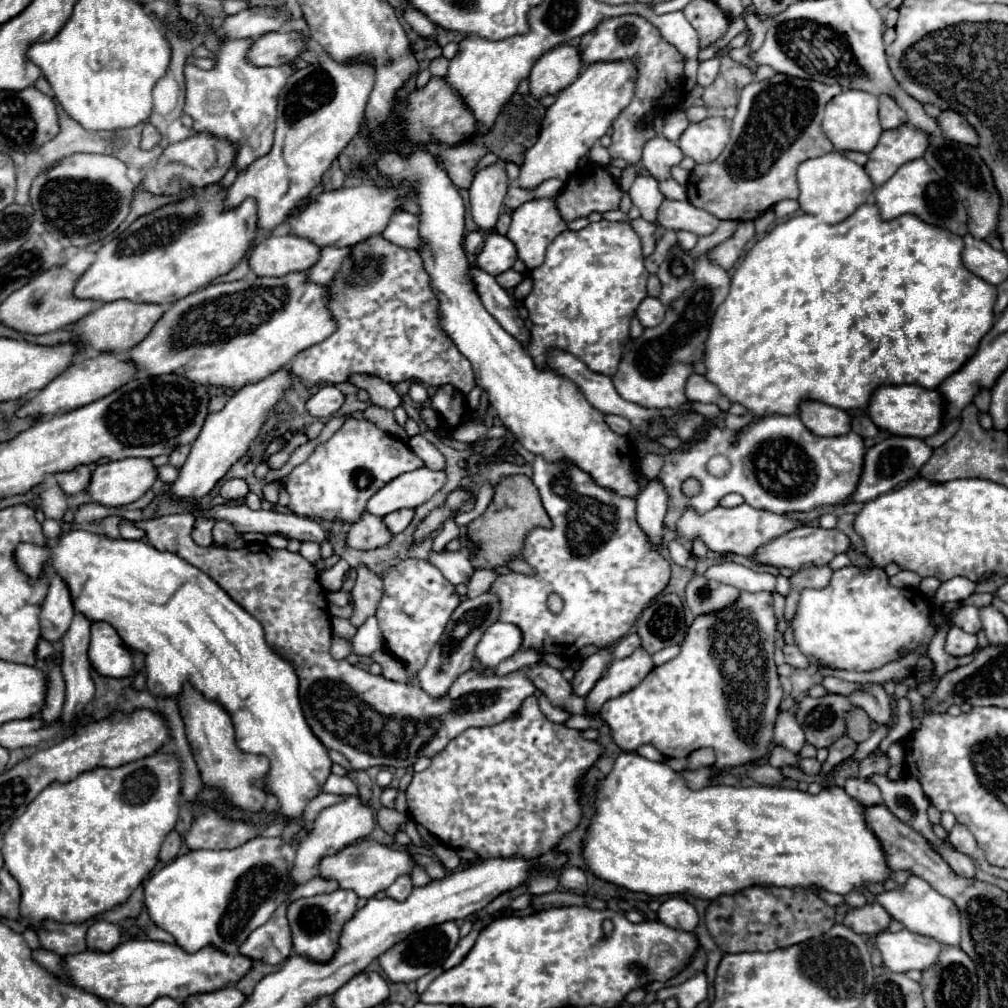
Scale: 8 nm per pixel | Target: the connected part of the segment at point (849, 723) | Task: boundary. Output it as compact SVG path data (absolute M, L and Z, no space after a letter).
M853 707L849 709L849 717L845 719L845 735L851 737L855 743L861 743L865 741L869 735L871 735L871 727L869 727L869 717L863 709L859 707Z

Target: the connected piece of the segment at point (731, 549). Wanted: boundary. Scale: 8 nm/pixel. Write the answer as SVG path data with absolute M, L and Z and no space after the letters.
M743 503L739 507L733 509L725 509L725 507L715 507L705 515L697 515L691 509L685 509L681 519L677 521L677 533L683 539L703 539L703 543L715 551L715 553L737 553L737 555L745 555L751 557L757 553L759 547L767 545L769 541L789 533L795 527L805 525L803 521L797 521L789 515L777 515L771 511L763 511L763 509L753 509L751 505Z

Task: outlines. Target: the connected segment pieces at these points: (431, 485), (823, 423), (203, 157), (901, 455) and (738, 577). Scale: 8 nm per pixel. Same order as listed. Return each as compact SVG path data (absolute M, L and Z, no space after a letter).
M427 467L415 469L411 473L403 473L389 481L381 491L377 491L369 503L367 513L377 517L385 517L387 513L399 509L415 509L431 499L447 481L445 471L431 471Z
M801 401L799 403L799 419L807 429L821 437L835 437L845 435L851 431L849 413L821 401Z
M197 133L185 141L173 143L159 157L157 165L145 173L145 189L157 195L173 195L181 189L203 189L219 181L235 161L235 147L223 137L209 137L209 133Z
M915 437L883 439L881 443L867 449L865 461L863 461L863 471L861 471L861 481L857 483L857 489L853 491L853 497L849 497L849 501L845 501L845 503L867 503L879 495L903 485L905 481L919 475L921 465L925 465L925 461L931 455L933 455L933 449L927 447L923 439L915 439Z
M715 563L705 571L705 577L733 585L741 591L757 593L757 591L775 591L775 575L767 571L755 571L737 563Z

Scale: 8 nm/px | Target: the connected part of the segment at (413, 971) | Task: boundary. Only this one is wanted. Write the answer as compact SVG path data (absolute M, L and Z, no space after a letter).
M447 921L447 923L441 923L439 927L429 927L429 929L411 933L409 937L405 937L405 941L399 941L389 951L385 951L377 959L377 963L393 983L417 981L419 977L429 973L433 967L443 965L443 961L451 955L449 949L453 949L457 941L459 941L459 927L455 921Z

